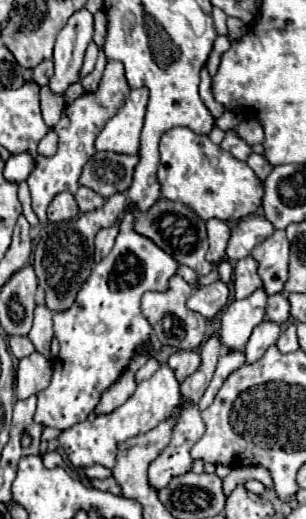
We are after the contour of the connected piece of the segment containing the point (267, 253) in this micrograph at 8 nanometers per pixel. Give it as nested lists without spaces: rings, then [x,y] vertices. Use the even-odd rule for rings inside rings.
[[[277,229],[271,237],[267,237],[261,245],[253,249],[253,259],[259,263],[259,275],[263,279],[263,287],[267,295],[275,295],[283,291],[287,281],[287,265],[289,265],[289,241],[283,229]]]

